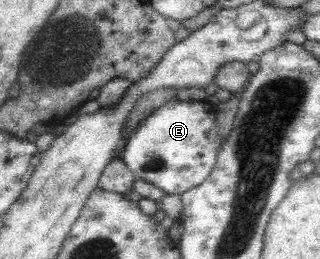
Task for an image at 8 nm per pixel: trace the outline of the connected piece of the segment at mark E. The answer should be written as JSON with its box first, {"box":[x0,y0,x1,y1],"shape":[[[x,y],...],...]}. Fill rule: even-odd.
{"box":[120,99,222,195],"shape":[[[171,99],[138,126],[120,157],[136,179],[152,184],[166,195],[185,194],[212,175],[222,147],[216,122],[213,105]]]}

